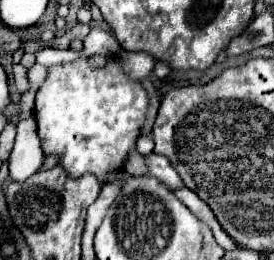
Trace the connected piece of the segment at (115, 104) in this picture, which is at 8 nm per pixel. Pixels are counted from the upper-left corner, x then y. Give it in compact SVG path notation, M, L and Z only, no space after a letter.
M79 56L73 62L47 68L47 78L37 90L33 112L45 156L57 156L59 166L65 168L71 178L93 174L101 184L105 184L109 174L125 168L125 162L131 156L137 138L143 136L147 108L147 90L143 88L141 80L133 80L125 74L123 64L117 56Z

